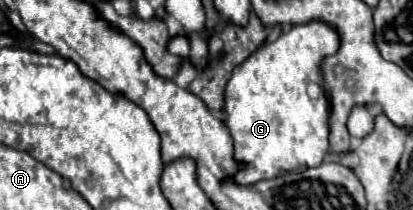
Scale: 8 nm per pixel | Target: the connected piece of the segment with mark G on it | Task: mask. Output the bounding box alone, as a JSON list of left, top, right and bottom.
[224,22,338,184]

